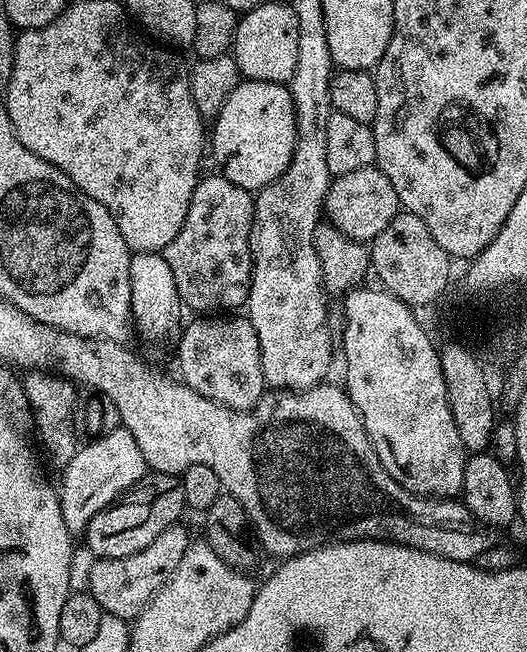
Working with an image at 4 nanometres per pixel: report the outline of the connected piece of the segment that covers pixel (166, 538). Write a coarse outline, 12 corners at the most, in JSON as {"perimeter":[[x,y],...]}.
{"perimeter":[[171,524],[150,546],[100,558],[87,591],[109,616],[140,615],[190,537]]}

